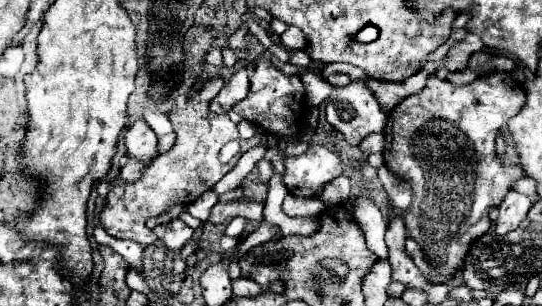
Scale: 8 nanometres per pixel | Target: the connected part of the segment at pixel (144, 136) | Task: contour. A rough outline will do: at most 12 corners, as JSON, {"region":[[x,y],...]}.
{"region":[[144,120],[124,128],[128,156],[148,164],[158,154],[156,134]]}

